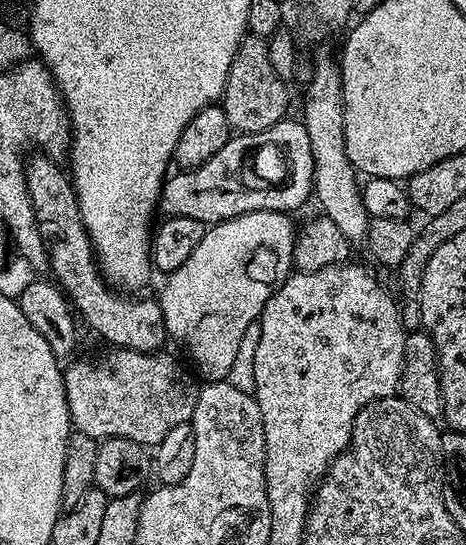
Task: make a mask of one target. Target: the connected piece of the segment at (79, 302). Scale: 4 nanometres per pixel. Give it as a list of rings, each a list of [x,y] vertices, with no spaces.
[[[41,152],[35,153],[35,155],[31,162],[29,159],[25,163],[26,183],[28,184],[28,196],[32,200],[32,208],[38,221],[38,227],[43,240],[46,242],[49,273],[54,273],[52,275],[53,279],[66,297],[69,298],[71,307],[77,312],[81,321],[83,323],[86,321],[104,341],[111,342],[111,347],[122,347],[140,353],[161,351],[166,346],[164,345],[165,342],[168,342],[168,335],[157,297],[138,298],[142,296],[131,296],[129,293],[119,292],[108,285],[106,277],[102,275],[96,261],[94,246],[90,243],[90,234],[80,216],[80,204],[74,191],[74,183],[70,181],[67,171],[63,167],[62,170],[58,167],[59,163],[55,159]]]

